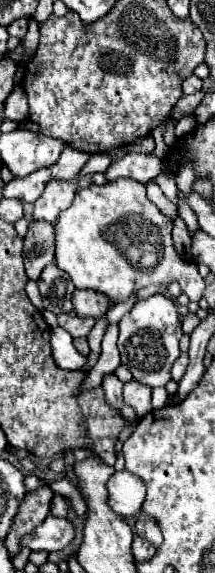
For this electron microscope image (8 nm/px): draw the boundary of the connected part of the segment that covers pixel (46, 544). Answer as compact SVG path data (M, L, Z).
M50 515L42 525L38 525L38 529L22 539L22 547L30 547L32 551L62 551L74 541L74 537L76 529L72 521Z

